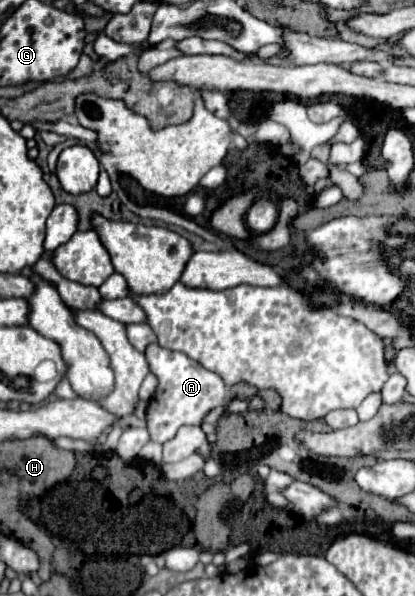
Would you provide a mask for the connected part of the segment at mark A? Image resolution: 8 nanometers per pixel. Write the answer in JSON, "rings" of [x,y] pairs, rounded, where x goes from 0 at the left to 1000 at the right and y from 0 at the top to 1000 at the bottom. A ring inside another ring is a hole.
{"rings":[[[361,579],[352,586],[352,602],[361,609],[361,622],[381,633],[381,653],[357,680],[357,723],[366,740],[395,743],[414,737],[439,713],[482,713],[492,696],[535,680],[545,669],[545,646],[535,643],[535,633],[492,619],[443,592]]]}

